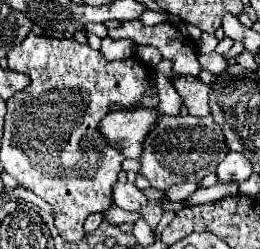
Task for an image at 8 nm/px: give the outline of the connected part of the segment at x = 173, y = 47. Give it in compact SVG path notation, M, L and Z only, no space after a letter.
M140 20L122 22L118 28L110 28L108 36L114 40L128 38L134 44L158 48L162 52L162 58L174 64L174 74L198 76L202 70L198 64L196 44L186 38L178 28L174 30L174 26L168 22L160 22L154 26L144 26Z

